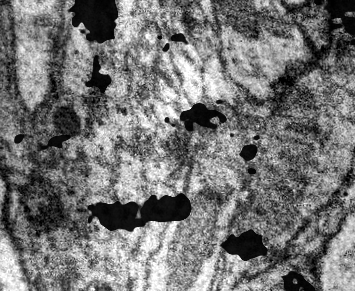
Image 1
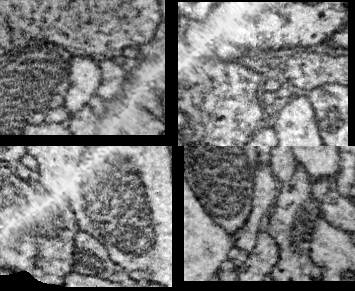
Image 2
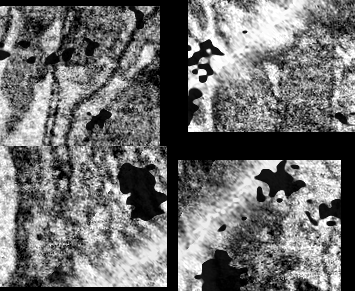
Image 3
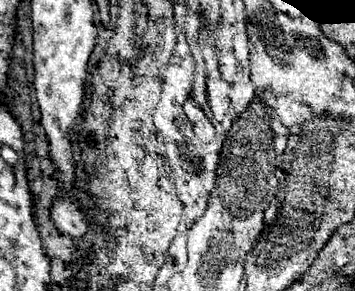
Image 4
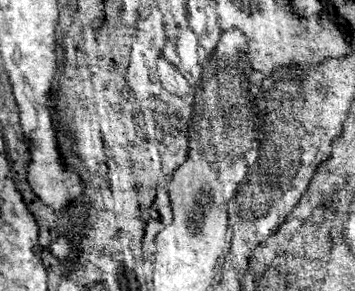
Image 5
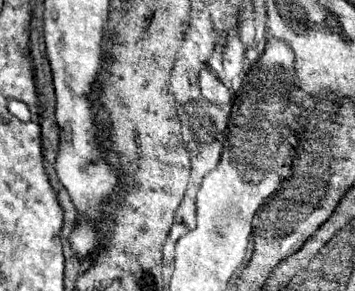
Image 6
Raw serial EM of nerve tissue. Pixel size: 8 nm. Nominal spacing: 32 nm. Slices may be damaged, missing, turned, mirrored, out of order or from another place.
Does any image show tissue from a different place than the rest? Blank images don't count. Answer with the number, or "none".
2

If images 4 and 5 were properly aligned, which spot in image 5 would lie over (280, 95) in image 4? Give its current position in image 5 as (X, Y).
(247, 41)

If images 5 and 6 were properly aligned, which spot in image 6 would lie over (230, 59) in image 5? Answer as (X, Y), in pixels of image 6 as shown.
(272, 74)

